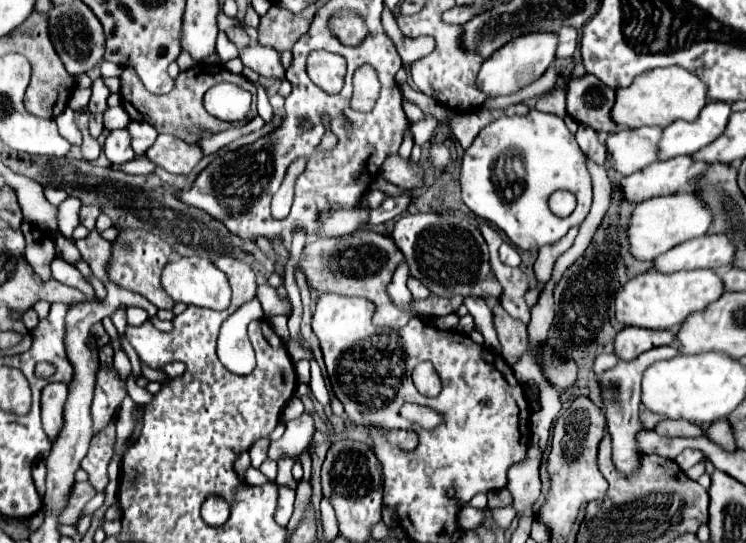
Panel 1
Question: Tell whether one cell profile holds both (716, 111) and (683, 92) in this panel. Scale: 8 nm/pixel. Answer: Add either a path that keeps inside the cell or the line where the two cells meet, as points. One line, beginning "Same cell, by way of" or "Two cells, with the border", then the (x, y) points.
Two cells, with the border (662, 129), (670, 126), (677, 120), (694, 122), (709, 100)

